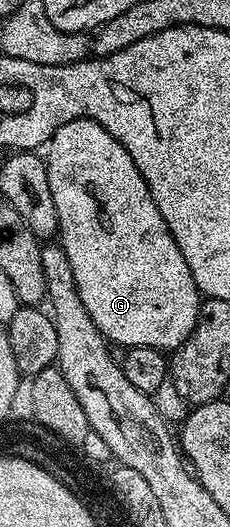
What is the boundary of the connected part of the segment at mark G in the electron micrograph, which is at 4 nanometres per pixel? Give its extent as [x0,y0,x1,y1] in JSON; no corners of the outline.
[45,119,200,353]

